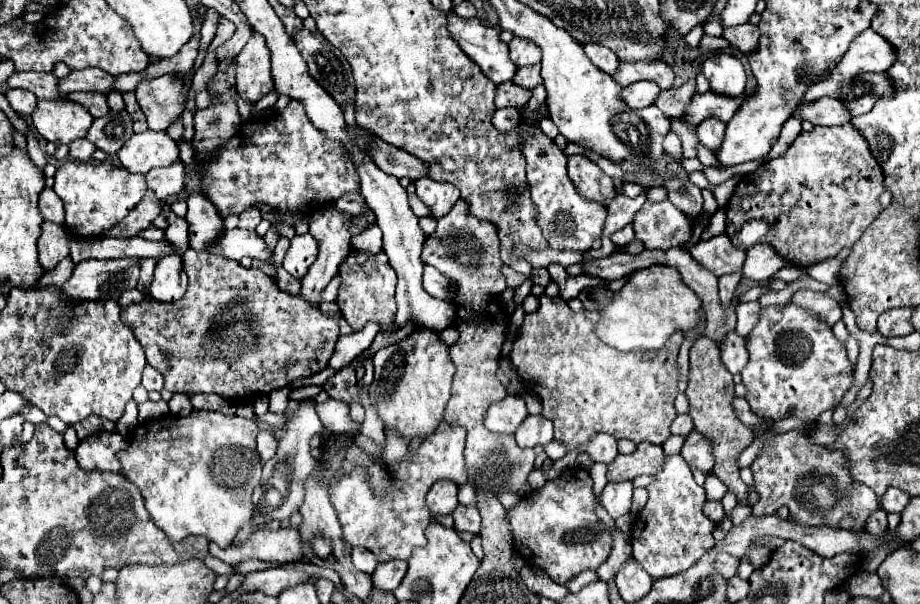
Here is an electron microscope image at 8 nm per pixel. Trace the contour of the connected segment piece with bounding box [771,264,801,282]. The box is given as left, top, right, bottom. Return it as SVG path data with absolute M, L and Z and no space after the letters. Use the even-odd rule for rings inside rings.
M785 266L785 268L781 268L781 272L777 272L775 274L777 278L771 278L771 280L785 280L785 282L795 282L795 280L799 280L799 276L801 276L801 272L799 272L799 268L795 268L795 266Z

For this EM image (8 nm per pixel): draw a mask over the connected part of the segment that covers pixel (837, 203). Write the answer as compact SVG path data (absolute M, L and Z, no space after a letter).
M843 124L843 126L815 126L811 132L801 132L797 136L797 140L789 146L789 150L775 158L775 160L769 160L765 164L761 164L755 172L747 174L735 188L735 194L731 196L729 204L727 204L727 236L731 238L733 246L735 248L741 248L741 250L749 250L751 246L755 246L757 242L767 242L771 244L783 258L787 258L791 264L795 266L811 266L815 262L821 262L821 260L827 260L827 258L833 258L839 254L841 248L851 248L859 238L861 234L867 230L867 226L879 216L879 212L883 210L881 204L879 204L879 194L883 192L883 170L881 166L877 164L877 160L873 158L871 150L869 150L869 144L865 142L865 138L861 138L861 134L857 134L857 130L853 130L853 124Z

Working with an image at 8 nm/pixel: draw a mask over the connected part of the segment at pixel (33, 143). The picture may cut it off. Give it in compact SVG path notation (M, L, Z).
M28 129L26 137L27 151L32 160L32 162L38 167L43 169L47 164L47 159L45 159L46 153L42 150L39 141L34 136L34 134Z

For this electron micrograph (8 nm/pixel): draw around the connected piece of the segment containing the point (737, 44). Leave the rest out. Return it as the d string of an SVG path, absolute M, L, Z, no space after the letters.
M747 22L747 24L741 24L741 26L725 28L725 30L723 30L723 36L731 42L733 48L737 48L737 50L741 50L745 56L749 56L749 54L757 48L755 32L759 32L759 28Z

